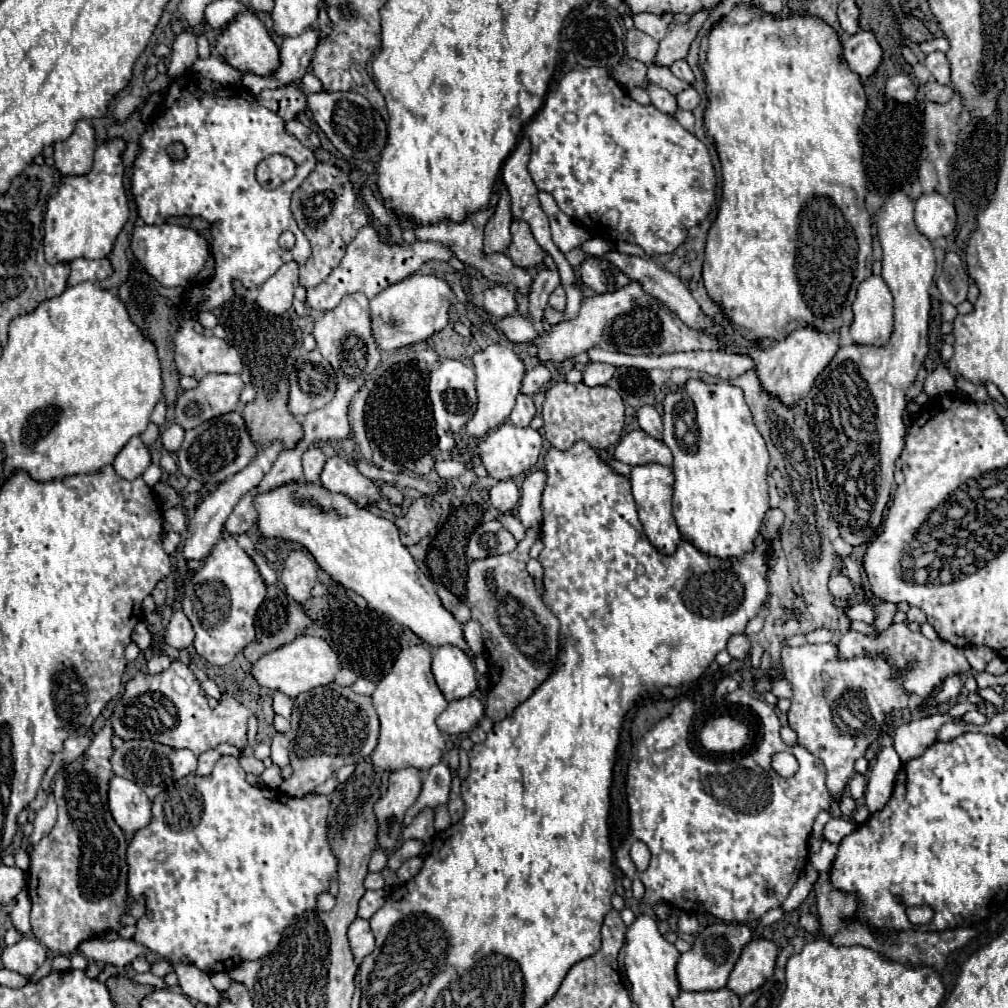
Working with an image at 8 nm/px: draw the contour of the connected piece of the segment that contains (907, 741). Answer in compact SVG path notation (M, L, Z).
M935 714L935 716L913 718L911 722L899 726L893 738L893 746L901 762L909 762L921 756L937 740L939 728L951 720L953 718L949 718L947 714Z

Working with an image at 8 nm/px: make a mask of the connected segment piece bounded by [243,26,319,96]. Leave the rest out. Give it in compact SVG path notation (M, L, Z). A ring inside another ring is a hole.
M317 26L307 28L299 36L283 38L281 68L273 76L257 76L257 74L247 72L247 74L243 74L243 86L249 88L257 96L263 88L281 88L297 78L303 78L309 62L313 60L317 44L319 44Z

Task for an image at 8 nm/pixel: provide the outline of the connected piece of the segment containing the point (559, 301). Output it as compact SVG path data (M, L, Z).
M557 286L557 288L551 292L549 306L555 308L555 310L565 310L565 290L563 290L563 286Z

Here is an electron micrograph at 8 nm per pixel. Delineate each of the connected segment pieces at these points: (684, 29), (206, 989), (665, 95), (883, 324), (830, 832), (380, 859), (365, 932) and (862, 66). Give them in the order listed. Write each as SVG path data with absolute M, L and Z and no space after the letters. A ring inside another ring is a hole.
M709 10L697 12L695 16L691 16L691 20L687 24L677 24L673 30L669 30L667 36L659 42L659 50L657 50L653 64L671 66L673 62L685 58L687 50L689 50L691 42L695 40L699 28L703 26L707 14L709 14Z
M169 962L169 964L175 968L179 986L189 998L195 998L207 1006L217 1006L219 1002L223 1002L223 994L211 984L207 972L199 970L197 966L183 964L183 962L177 962L177 964Z
M647 84L647 94L651 98L651 104L657 110L663 110L665 114L671 114L671 116L677 114L677 102L675 102L673 94L669 94L667 90L663 90L659 86L653 86L653 84Z
M881 276L861 282L849 334L857 346L883 346L893 330L893 298Z
M841 816L841 818L833 818L827 822L825 830L823 830L823 838L829 840L831 844L839 844L847 834L851 834L855 830L855 824L851 818Z
M375 850L373 856L371 856L371 862L369 862L369 872L381 872L387 864L387 852L385 850Z
M357 918L357 922L353 922L349 926L349 942L351 942L351 952L355 958L355 964L359 966L363 962L363 958L375 948L375 940L373 940L367 920Z
M859 30L857 34L843 40L843 58L847 60L849 68L861 78L867 78L877 70L881 64L881 54L881 46L875 40L873 32Z

